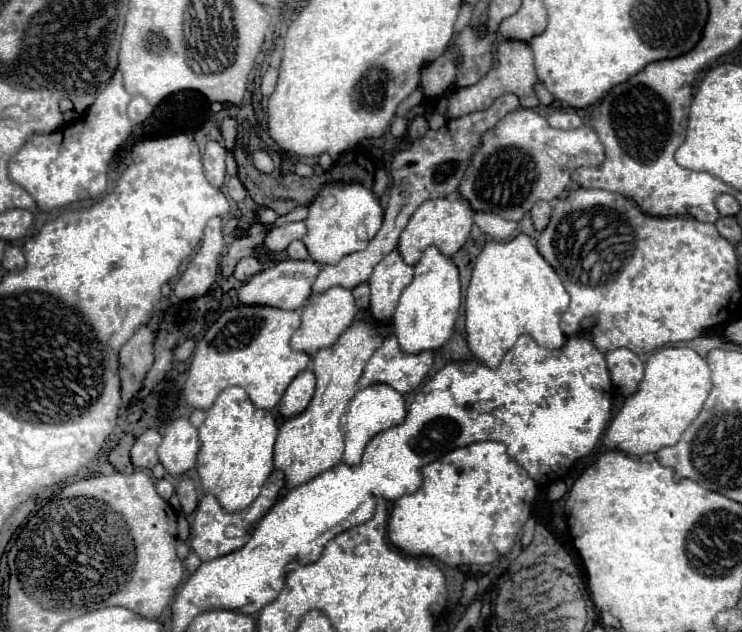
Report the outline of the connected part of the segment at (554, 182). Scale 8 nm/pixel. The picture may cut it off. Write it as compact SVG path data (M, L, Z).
M540 105L539 107L536 107L535 109L533 108L516 108L514 112L508 112L494 128L490 128L490 132L486 132L486 134L482 134L482 144L480 144L480 148L476 148L476 152L474 152L474 156L472 156L472 160L470 160L470 168L464 172L464 178L462 178L462 182L460 182L460 186L458 186L458 192L460 192L460 196L464 198L464 200L468 200L468 204L470 204L470 208L472 210L476 210L476 212L492 212L492 214L498 214L498 216L502 216L502 218L506 218L506 220L520 220L526 212L530 212L530 208L536 204L536 200L546 200L546 202L550 202L550 200L556 200L560 194L562 194L562 190L568 186L568 172L570 170L574 170L574 168L578 168L578 166L598 166L602 160L604 160L604 148L602 148L602 142L594 136L594 130L592 128L588 128L588 126L582 126L582 120L580 120L580 116L576 114L576 112L553 112L554 110L564 110L564 109L559 109L559 108L554 108L552 106L545 106L545 105Z

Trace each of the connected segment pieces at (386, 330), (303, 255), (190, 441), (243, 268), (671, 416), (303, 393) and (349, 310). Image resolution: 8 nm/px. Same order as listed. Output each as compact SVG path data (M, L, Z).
M398 250L384 256L370 274L370 314L376 322L374 332L382 338L392 334L390 318L396 310L402 290L412 282L414 268L404 264Z
M300 240L292 242L292 244L286 248L286 252L288 252L288 256L290 256L292 260L306 260L306 258L308 258L308 250L306 250L306 246L304 246Z
M178 418L168 424L162 444L158 446L158 458L168 474L178 476L196 466L198 450L198 430L190 424L188 418Z
M242 258L234 270L234 276L236 276L236 280L246 282L254 274L258 274L260 270L262 270L262 264L258 262L258 258Z
M688 346L660 348L648 358L642 384L638 384L638 392L624 400L620 412L606 428L602 442L606 444L606 448L632 456L644 456L648 452L658 452L664 446L674 446L680 440L682 432L700 414L710 390L710 368L702 356L698 356Z
M304 370L300 372L292 384L286 388L280 404L282 404L282 416L292 418L298 416L306 410L306 406L310 404L312 396L314 396L314 388L316 388L316 376L312 370Z
M334 286L334 288L328 288L322 294L312 294L310 302L304 306L302 324L300 324L300 328L294 332L294 336L290 340L290 348L296 350L296 352L310 354L310 356L316 354L320 348L328 348L352 324L356 312L358 310L354 306L354 296L352 296L352 292L348 288Z

